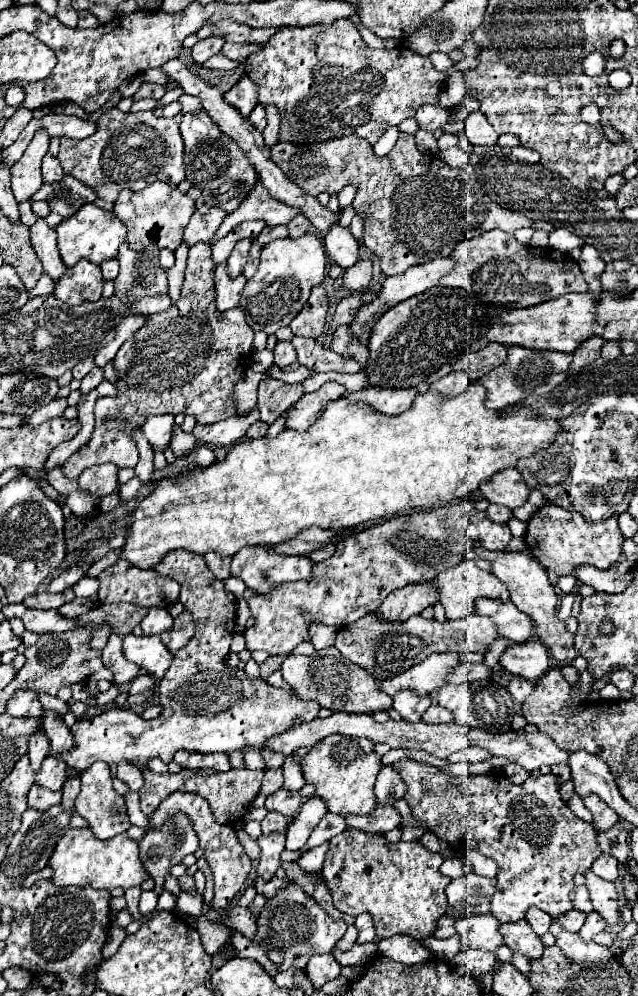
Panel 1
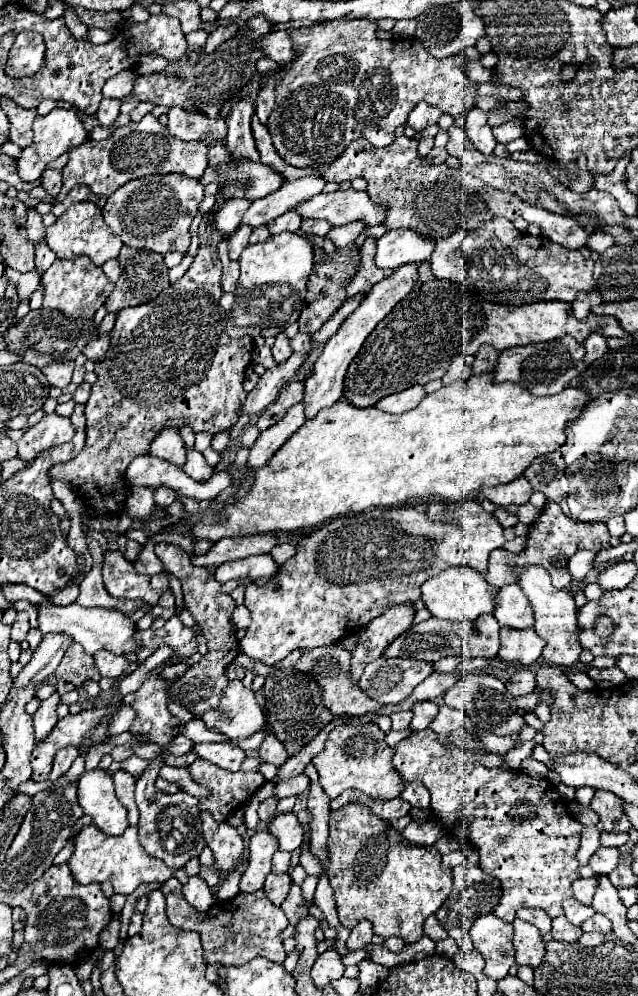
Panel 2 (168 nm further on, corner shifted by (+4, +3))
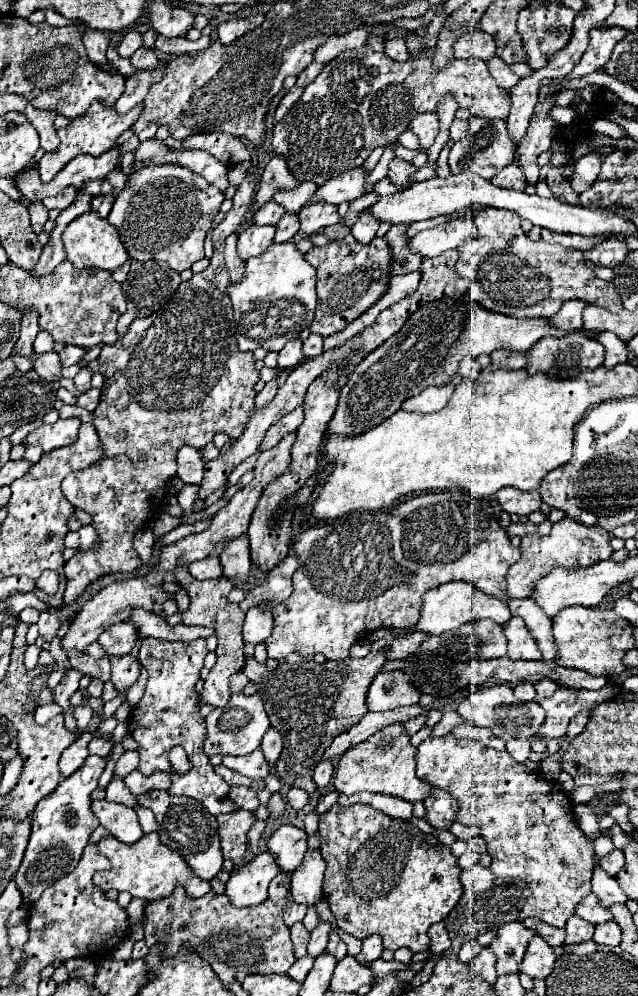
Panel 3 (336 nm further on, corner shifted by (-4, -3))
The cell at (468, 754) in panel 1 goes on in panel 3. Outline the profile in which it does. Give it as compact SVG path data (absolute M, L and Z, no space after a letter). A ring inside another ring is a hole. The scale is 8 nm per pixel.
M508 740L506 742L506 752L516 762L526 762L528 756L530 756L530 740Z

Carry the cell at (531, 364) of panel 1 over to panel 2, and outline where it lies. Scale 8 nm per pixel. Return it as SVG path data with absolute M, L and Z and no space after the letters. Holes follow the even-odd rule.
M558 338L556 342L544 342L536 346L514 346L500 350L498 364L494 368L494 382L522 382L524 390L534 396L552 396L566 388L570 378L586 370L584 346L574 342L574 338Z

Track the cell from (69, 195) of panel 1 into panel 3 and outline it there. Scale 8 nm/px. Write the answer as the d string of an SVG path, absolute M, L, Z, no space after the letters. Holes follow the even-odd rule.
M94 196L92 210L98 212L102 218L108 218L112 204L114 204L114 196Z

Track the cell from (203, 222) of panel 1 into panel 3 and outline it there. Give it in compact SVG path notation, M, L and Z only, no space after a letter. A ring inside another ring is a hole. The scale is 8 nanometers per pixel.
M268 202L268 204L264 204L264 206L254 214L254 224L276 224L276 222L282 218L284 212L286 212L286 210L284 210L280 204Z

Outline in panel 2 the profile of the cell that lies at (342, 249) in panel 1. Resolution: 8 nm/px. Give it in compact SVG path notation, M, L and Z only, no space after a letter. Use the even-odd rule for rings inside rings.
M350 222L350 224L344 224L344 226L330 228L326 238L332 240L336 248L348 248L348 246L354 244L354 240L362 232L362 228L364 228L364 222Z

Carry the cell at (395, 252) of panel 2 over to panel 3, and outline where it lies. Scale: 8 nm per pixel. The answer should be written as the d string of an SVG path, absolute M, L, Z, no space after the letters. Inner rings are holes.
M472 216L458 218L458 220L446 222L442 226L436 226L432 230L418 232L412 240L412 248L418 250L422 254L422 258L430 258L430 256L442 254L450 248L462 246L470 236L478 238L476 234L478 234L478 230L476 230Z

